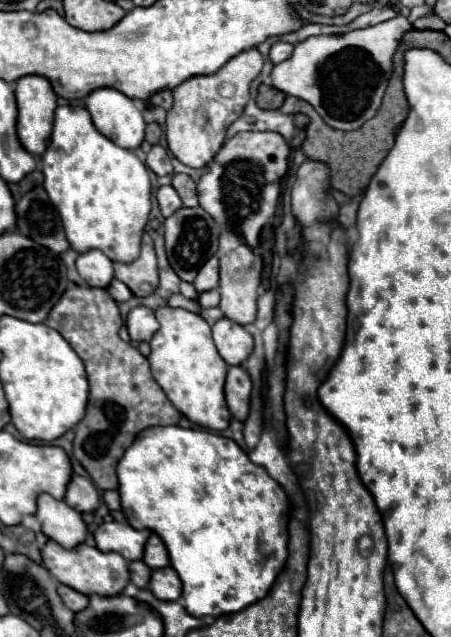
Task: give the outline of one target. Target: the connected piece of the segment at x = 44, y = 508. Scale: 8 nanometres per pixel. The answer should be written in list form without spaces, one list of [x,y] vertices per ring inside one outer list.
[[[50,494],[38,496],[36,518],[42,524],[42,532],[50,540],[64,544],[64,548],[74,548],[86,538],[86,524],[82,520],[82,514],[68,506],[64,500],[52,498]]]

